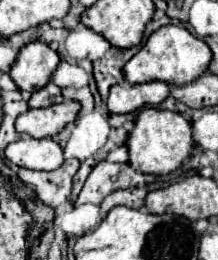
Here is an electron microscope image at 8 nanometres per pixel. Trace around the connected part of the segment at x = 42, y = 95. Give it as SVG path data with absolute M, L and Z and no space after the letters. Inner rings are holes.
M48 82L44 88L40 88L38 92L32 94L32 98L28 100L30 108L48 108L52 104L60 104L62 102L62 94L60 88L52 82Z

